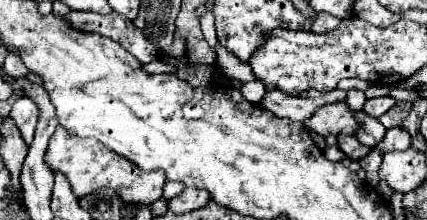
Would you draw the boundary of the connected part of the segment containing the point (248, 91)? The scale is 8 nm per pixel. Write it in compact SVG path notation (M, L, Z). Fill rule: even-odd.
M257 81L243 83L243 85L241 85L241 93L243 93L243 97L245 97L249 103L257 105L257 103L263 99L263 95L265 95L265 85L263 85L263 83L257 83Z

